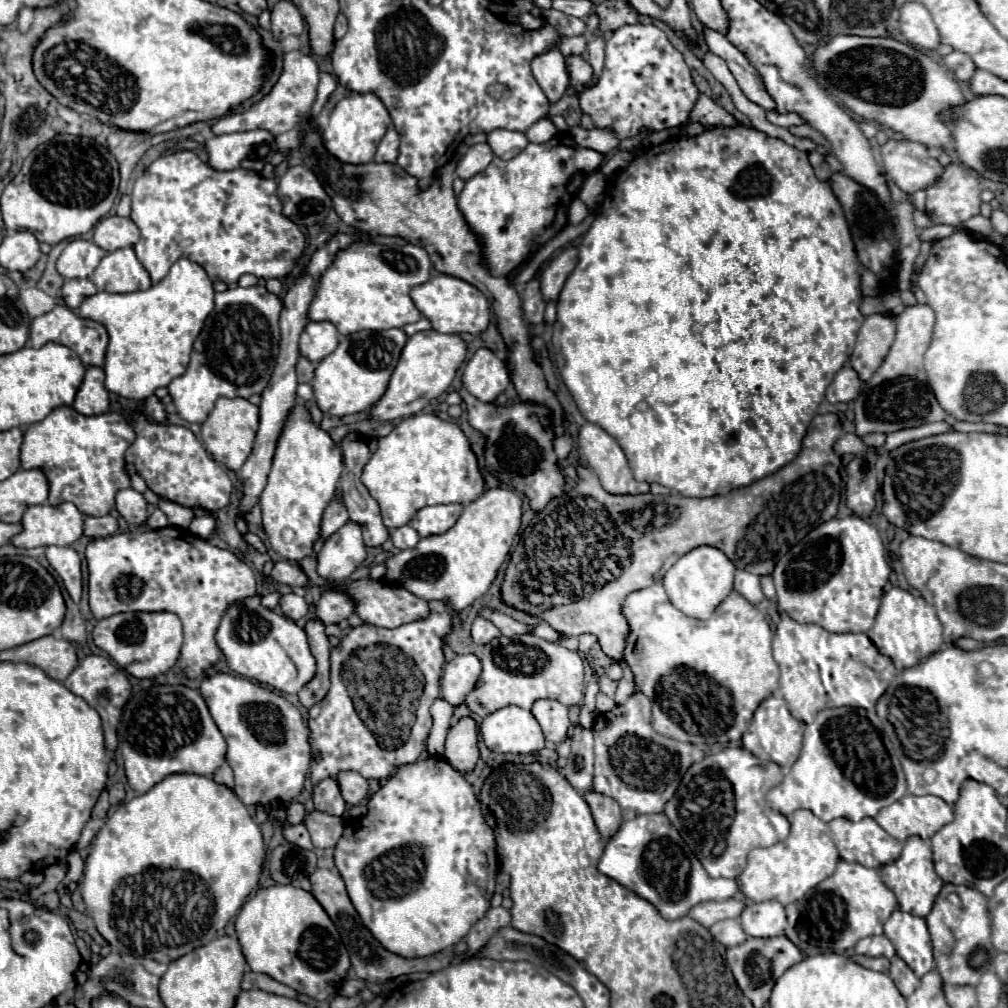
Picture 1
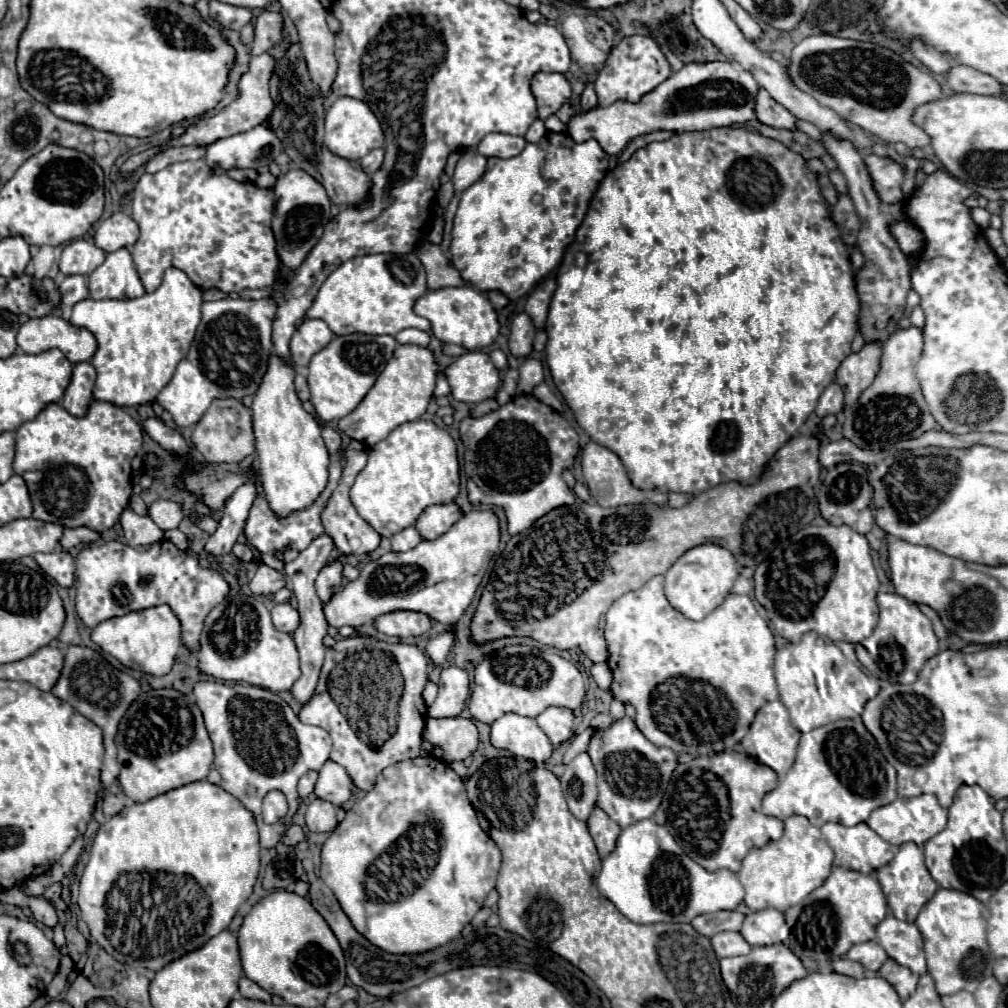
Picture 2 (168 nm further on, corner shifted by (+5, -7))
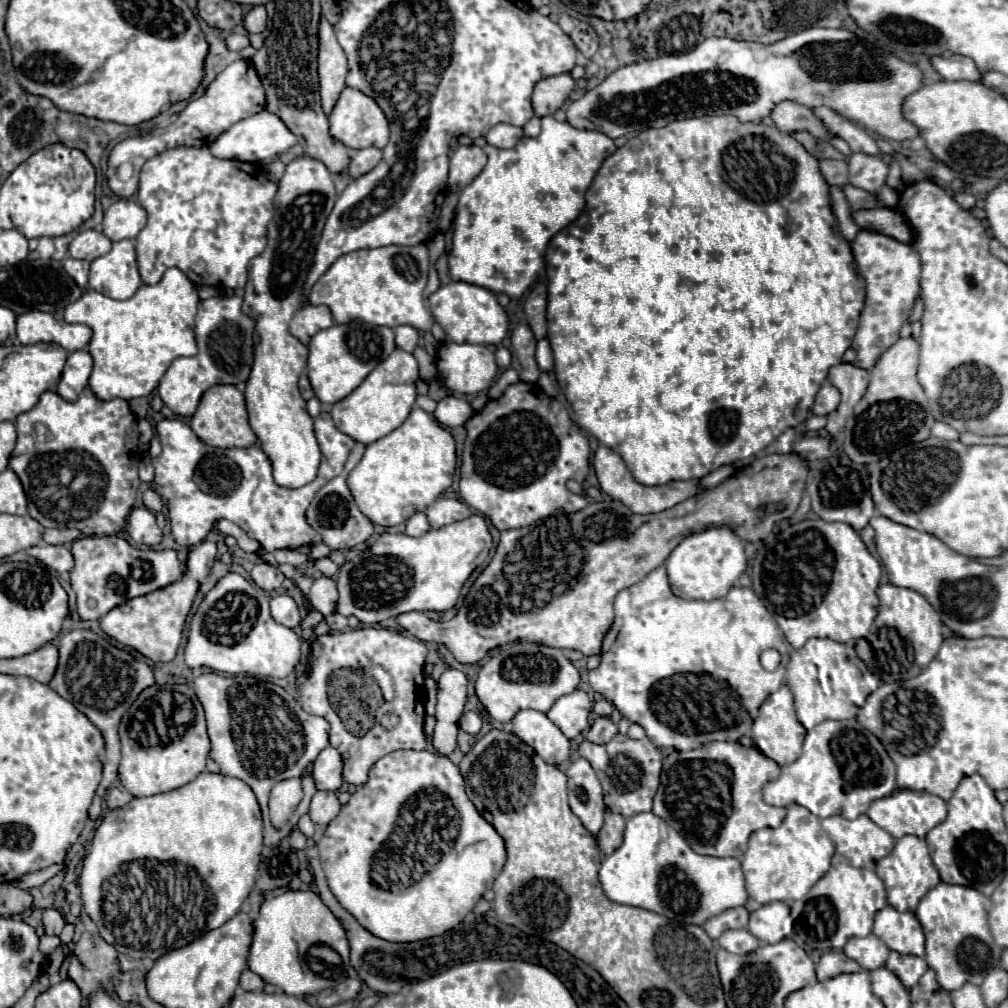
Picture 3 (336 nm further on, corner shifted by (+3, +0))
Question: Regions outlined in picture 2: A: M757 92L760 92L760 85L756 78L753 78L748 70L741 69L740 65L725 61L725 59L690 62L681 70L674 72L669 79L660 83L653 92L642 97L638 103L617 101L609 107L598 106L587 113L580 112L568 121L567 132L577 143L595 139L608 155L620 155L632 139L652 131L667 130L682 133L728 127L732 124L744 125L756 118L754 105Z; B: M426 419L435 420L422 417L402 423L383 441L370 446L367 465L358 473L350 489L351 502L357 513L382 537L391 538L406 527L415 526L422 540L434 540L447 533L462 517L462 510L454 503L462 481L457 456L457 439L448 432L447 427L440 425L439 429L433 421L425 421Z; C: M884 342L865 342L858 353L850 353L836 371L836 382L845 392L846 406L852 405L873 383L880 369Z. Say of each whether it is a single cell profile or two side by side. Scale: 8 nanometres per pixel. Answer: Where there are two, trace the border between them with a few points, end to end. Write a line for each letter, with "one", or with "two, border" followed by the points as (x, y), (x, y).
A: one
B: two, border (453, 502), (431, 504), (416, 519), (413, 523), (414, 525)
C: one

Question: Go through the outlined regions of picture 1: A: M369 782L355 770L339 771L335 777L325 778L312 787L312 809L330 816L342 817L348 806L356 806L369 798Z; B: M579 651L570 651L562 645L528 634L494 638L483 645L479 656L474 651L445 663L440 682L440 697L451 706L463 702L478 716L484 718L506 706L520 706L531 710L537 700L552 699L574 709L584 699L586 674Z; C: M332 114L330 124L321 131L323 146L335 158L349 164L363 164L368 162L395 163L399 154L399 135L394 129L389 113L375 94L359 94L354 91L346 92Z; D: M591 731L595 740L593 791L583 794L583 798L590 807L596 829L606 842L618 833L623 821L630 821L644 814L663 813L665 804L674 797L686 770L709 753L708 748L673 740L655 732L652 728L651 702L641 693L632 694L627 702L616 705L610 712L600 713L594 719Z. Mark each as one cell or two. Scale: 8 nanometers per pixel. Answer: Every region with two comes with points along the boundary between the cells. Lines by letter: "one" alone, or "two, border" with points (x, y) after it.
A: two, border (335, 777), (339, 793), (347, 806)
B: two, border (479, 656), (481, 671), (473, 687), (465, 696), (465, 702)
C: two, border (391, 123), (377, 144), (373, 161)
D: two, border (593, 791), (603, 793), (617, 803), (622, 821)

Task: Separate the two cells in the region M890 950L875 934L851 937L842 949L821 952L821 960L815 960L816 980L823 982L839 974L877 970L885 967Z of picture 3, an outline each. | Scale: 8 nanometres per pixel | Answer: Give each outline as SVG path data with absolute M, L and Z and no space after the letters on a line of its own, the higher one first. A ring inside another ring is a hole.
M875 934L849 938L842 951L865 970L877 970L877 968L885 967L890 953L887 945L876 938Z
M832 949L819 954L821 960L815 960L816 980L823 982L839 974L862 971L862 967L855 960L851 960L842 949Z

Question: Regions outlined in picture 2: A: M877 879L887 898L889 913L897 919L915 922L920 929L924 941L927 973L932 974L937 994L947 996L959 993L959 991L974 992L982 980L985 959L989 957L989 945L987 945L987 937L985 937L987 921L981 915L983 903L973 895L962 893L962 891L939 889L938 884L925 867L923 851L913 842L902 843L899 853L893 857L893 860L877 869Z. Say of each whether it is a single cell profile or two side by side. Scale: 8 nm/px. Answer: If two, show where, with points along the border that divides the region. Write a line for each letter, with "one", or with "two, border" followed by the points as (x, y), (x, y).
A: two, border (938, 888), (920, 909), (915, 921)

